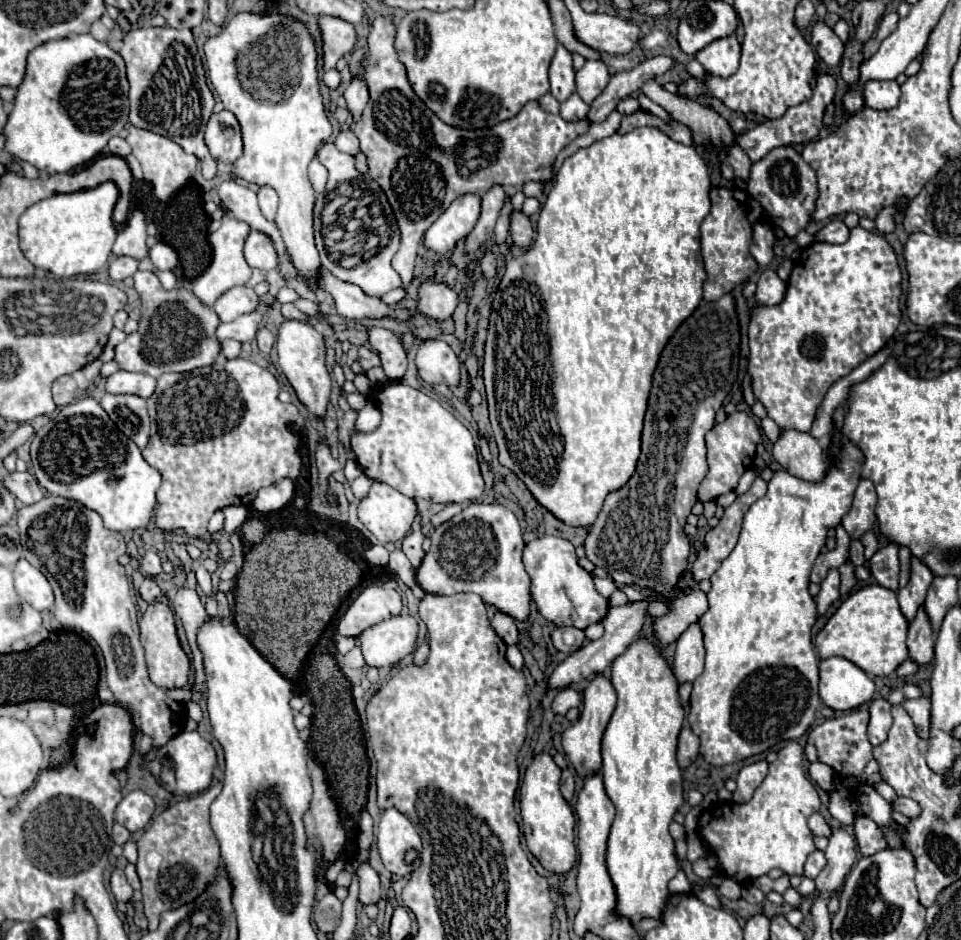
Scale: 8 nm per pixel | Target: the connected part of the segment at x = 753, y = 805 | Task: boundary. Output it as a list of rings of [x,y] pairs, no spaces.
[[[789,740],[779,758],[769,764],[769,774],[757,786],[747,804],[715,804],[703,810],[699,818],[699,834],[717,854],[721,868],[729,878],[745,884],[753,878],[781,868],[787,874],[803,876],[807,856],[815,850],[807,818],[819,812],[819,794],[805,774],[805,752],[795,740]]]

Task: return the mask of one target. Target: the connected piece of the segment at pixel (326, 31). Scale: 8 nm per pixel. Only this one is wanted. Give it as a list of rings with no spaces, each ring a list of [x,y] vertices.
[[[321,16],[319,26],[323,30],[323,58],[325,70],[333,68],[339,58],[349,54],[357,42],[357,34],[353,24],[335,18],[335,16]]]

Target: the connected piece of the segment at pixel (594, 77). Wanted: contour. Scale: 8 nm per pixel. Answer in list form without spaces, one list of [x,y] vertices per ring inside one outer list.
[[[587,60],[585,66],[577,72],[577,94],[581,94],[581,98],[591,104],[605,90],[609,80],[611,74],[603,60]]]

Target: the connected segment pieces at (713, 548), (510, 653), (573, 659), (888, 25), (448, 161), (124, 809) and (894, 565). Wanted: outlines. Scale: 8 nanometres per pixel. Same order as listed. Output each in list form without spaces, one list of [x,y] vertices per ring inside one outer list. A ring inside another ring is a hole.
[[[757,476],[749,492],[745,492],[743,496],[737,496],[737,500],[729,508],[725,508],[725,514],[719,520],[719,524],[707,532],[705,548],[699,552],[695,564],[691,566],[693,578],[697,582],[709,578],[721,566],[721,562],[733,552],[737,544],[737,536],[741,532],[745,512],[755,500],[765,496],[765,492],[767,492],[767,482]]]
[[[507,646],[507,660],[513,668],[517,668],[517,670],[523,668],[523,654],[517,646]]]
[[[629,602],[627,606],[619,606],[619,608],[609,608],[607,616],[603,618],[603,626],[605,626],[605,634],[595,640],[595,642],[589,642],[587,646],[575,650],[573,654],[569,654],[569,658],[565,658],[555,670],[553,674],[549,676],[547,680],[547,688],[553,690],[553,688],[567,688],[571,684],[579,684],[583,682],[585,678],[597,674],[597,672],[603,672],[607,666],[611,666],[611,662],[621,656],[627,646],[631,642],[637,640],[637,634],[643,626],[643,620],[645,620],[645,604],[643,602]]]
[[[889,12],[887,16],[883,16],[883,20],[879,24],[879,30],[877,30],[877,36],[873,40],[881,42],[885,36],[889,36],[895,30],[895,26],[897,26],[897,14],[895,12]]]
[[[385,16],[377,18],[369,32],[369,58],[363,62],[363,78],[371,98],[353,132],[361,142],[361,152],[367,156],[369,172],[381,182],[397,216],[401,248],[393,258],[393,268],[401,276],[403,288],[407,288],[413,278],[417,246],[423,232],[459,194],[473,192],[483,196],[493,184],[521,186],[529,180],[551,182],[555,178],[553,162],[557,154],[587,132],[587,122],[567,122],[559,114],[545,112],[533,100],[517,116],[493,128],[469,132],[445,126],[411,90],[393,42],[395,24]]]
[[[133,790],[119,802],[115,810],[115,822],[125,826],[129,832],[143,830],[155,814],[155,802],[143,790]]]
[[[887,542],[883,548],[879,548],[871,560],[869,560],[869,568],[871,574],[875,576],[875,580],[879,582],[879,586],[883,588],[891,588],[897,590],[897,582],[899,582],[899,560],[897,560],[897,550],[899,546],[895,542]]]

